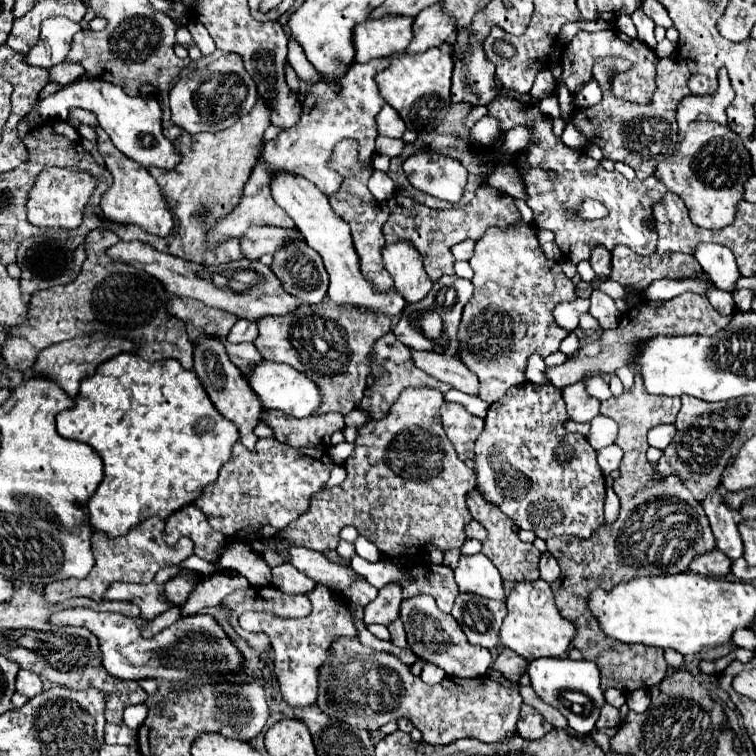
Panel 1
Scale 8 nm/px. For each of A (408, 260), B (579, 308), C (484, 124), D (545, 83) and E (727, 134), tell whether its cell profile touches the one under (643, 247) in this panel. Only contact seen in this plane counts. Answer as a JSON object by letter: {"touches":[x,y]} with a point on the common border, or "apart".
{"A":"apart","B":"apart","C":{"touches":[498,120]},"D":{"touches":[533,96]},"E":{"touches":[661,181]}}

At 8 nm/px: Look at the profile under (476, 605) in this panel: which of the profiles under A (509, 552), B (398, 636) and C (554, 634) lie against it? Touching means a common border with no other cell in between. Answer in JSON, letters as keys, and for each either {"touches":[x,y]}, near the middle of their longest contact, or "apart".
{"A":"apart","B":"apart","C":{"touches":[502,623]}}

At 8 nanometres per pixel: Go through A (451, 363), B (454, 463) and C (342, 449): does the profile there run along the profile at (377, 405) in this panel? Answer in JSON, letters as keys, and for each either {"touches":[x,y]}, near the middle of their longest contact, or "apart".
{"A":{"touches":[425,372]},"B":{"touches":[400,395]},"C":"apart"}

